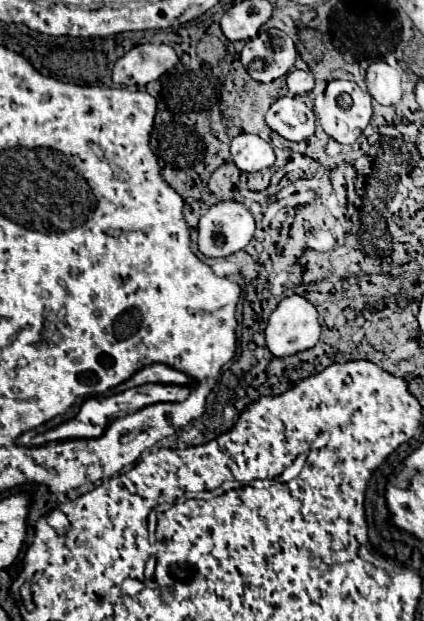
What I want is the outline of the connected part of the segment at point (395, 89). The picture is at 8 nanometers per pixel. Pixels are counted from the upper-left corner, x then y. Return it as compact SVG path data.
M384 61L372 63L366 71L366 89L380 105L396 105L402 97L400 71Z

